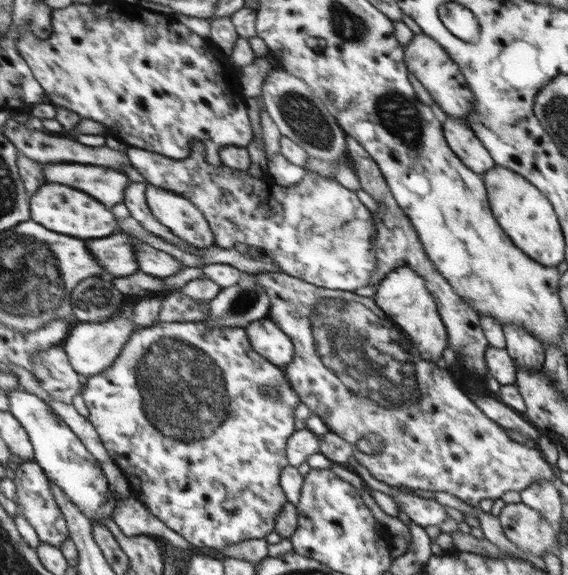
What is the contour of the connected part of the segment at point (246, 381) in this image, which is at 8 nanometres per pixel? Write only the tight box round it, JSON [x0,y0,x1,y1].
[83,322,304,550]

